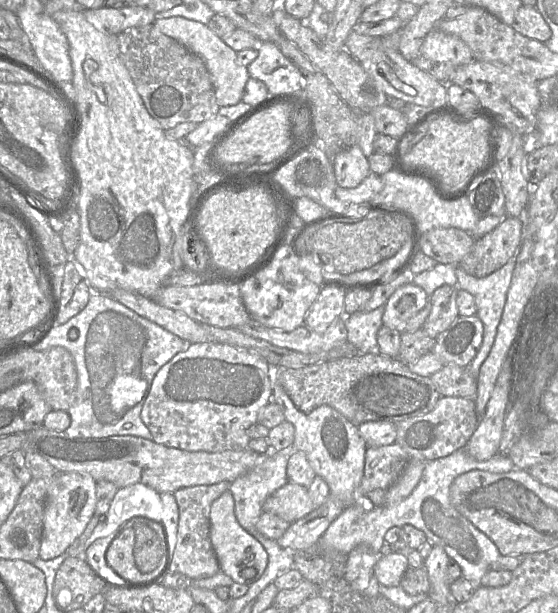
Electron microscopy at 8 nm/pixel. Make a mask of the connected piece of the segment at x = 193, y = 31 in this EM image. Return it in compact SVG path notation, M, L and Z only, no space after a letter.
M178 16L155 19L153 24L163 34L203 59L210 74L219 107L233 106L242 101L246 83L250 78L247 67L239 62L237 52L223 42L207 25Z

